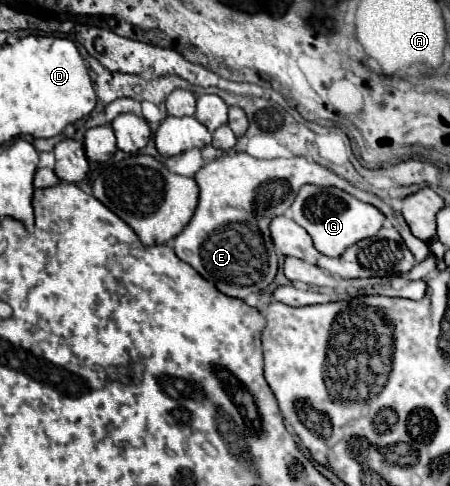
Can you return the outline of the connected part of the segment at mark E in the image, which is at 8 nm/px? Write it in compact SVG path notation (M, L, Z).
M246 152L224 154L222 158L206 162L196 172L194 180L200 188L198 206L188 226L172 240L172 248L180 260L188 262L202 278L206 278L210 284L214 284L222 294L230 298L244 300L248 294L262 292L272 284L276 276L276 252L270 240L268 226L272 218L282 216L290 208L300 186L304 184L342 188L358 200L370 202L400 232L416 262L422 262L422 258L426 258L426 254L430 252L426 242L410 234L400 212L392 210L378 196L356 188L354 184L336 176L328 168L316 162L308 162L302 156L258 160L248 156Z

